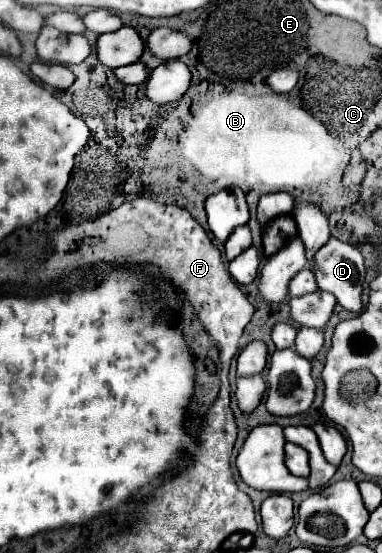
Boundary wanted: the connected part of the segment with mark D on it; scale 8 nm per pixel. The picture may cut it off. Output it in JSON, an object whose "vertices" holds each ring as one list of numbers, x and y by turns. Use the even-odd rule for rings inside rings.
{"vertices":[[330,237,326,245,322,245,322,249,318,249,318,253,314,255,314,277,316,277,316,283,318,283,318,289,322,291,328,291,336,297,336,301,352,311,352,313,358,313,362,309,362,285,364,285,364,277,366,277,366,265,364,265,364,257,360,255,360,251,350,245,350,243,344,243,336,237]]}

